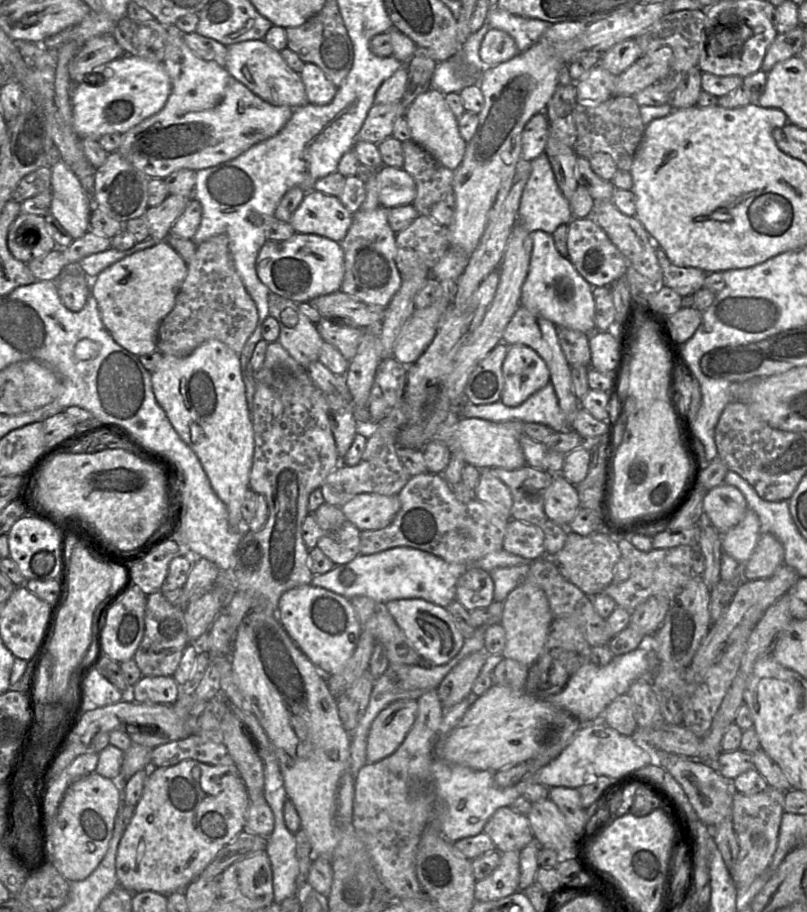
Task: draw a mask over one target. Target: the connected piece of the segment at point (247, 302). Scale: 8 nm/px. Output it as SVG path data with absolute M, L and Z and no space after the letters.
M224 234L215 235L197 245L195 255L187 263L187 275L176 296L175 305L158 328L157 350L163 355L186 357L205 341L216 339L240 355L257 322L256 304L235 270L228 239Z

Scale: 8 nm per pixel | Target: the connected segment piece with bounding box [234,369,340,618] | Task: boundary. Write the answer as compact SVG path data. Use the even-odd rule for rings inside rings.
M306 369L283 391L256 382L253 398L254 456L249 486L263 495L268 506L268 520L257 532L246 531L236 551L235 576L237 591L251 594L252 611L264 612L278 618L281 595L293 588L311 585L313 574L309 563L309 549L302 538L302 524L308 512L309 495L320 489L327 476L340 465L335 439L331 431L326 395L311 380Z

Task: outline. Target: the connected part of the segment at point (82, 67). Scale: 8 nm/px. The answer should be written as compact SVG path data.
M105 34L93 37L87 40L81 46L78 54L70 63L69 65L70 77L76 84L81 82L86 83L88 82L89 84L99 84L100 82L102 82L102 76L95 75L95 73L93 73L93 69L95 67L111 62L114 59L123 56L124 54L125 53L123 48L117 43L116 39L112 34Z

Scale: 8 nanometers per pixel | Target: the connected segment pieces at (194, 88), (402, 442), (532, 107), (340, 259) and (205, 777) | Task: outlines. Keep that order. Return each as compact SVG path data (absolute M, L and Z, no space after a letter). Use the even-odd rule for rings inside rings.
M175 24L165 27L167 39L163 65L171 82L170 95L160 111L121 134L121 143L117 149L136 169L149 178L164 179L182 168L197 171L216 166L236 158L251 146L275 136L283 129L294 109L264 101L233 78L224 67L198 58L186 45L183 38L185 33Z
M498 270L490 272L476 291L460 306L452 305L439 319L435 337L419 359L407 366L403 400L411 409L411 418L397 435L397 446L423 450L430 441L443 442L450 451L460 451L466 464L478 469L519 469L526 465L520 446L522 424L519 421L492 422L479 418L464 418L452 414L445 384L460 347L480 325L498 287Z
M563 21L551 23L541 39L530 48L519 52L513 58L492 66L486 66L479 87L484 96L484 106L478 114L477 130L466 144L463 160L454 170L453 191L455 195L455 212L452 223L447 226L448 240L451 248L457 248L470 256L477 248L484 233L488 213L504 182L513 175L522 155L522 133L526 123L537 113L544 112L557 85L559 73L565 65L554 54L553 44L572 39L586 29L587 24L580 21Z
M295 233L285 241L267 240L261 247L256 270L268 289L297 304L341 290L344 277L344 251L340 242L316 234Z
M188 759L170 767L151 767L148 769L148 776L144 784L142 796L135 806L132 819L125 829L118 845L116 854L116 875L119 881L119 886L122 886L125 890L133 894L148 890L164 895L169 895L176 891L184 891L184 889L215 859L218 853L245 829L246 815L249 805L250 800L247 788L235 765L214 766Z

